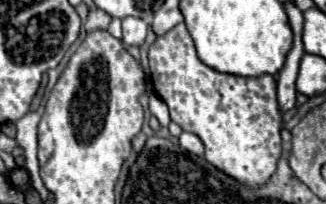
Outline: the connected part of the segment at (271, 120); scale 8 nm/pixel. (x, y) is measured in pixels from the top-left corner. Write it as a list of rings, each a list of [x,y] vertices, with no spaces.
[[[184,23],[176,25],[172,31],[168,31],[168,35],[156,39],[148,51],[148,59],[150,59],[150,79],[156,95],[168,105],[170,119],[174,123],[178,123],[184,131],[190,131],[202,139],[204,159],[214,167],[220,167],[220,171],[224,171],[226,175],[232,175],[236,181],[248,183],[248,187],[264,185],[276,171],[276,163],[280,159],[282,111],[276,99],[274,75],[236,77],[204,65],[196,55],[192,37],[188,35]]]

